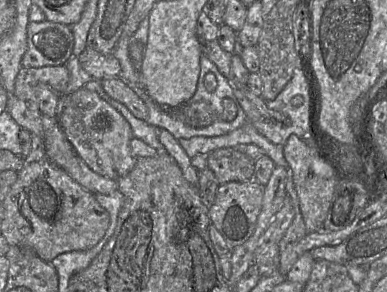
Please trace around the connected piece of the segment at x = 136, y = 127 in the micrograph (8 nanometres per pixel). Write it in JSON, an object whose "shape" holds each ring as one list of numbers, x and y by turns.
{"shape":[[93,80,92,82,87,83,84,87,94,90,95,92,97,92,101,98,103,98,105,101,107,101,111,106,113,106,118,112,120,112,122,114,122,116,128,121,128,123,131,126,133,135,135,138,142,140,143,142,145,142,146,144,148,144,149,146,153,147,155,150,157,150,157,152,165,152,163,145,161,144,160,140,159,140,159,129,164,129,164,128,159,128,156,127,154,125,150,125,147,122,145,122,142,119,138,119,136,118,128,109,125,105,123,105,122,103,112,99,110,96,108,96,102,86,100,81,98,80]]}

